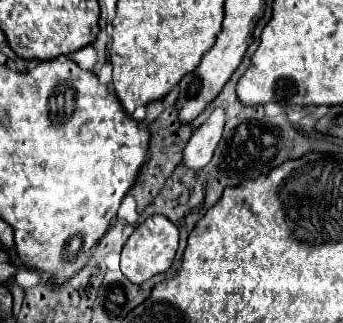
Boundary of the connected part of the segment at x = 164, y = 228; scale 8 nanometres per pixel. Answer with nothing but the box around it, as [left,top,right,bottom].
[121,215,179,283]

